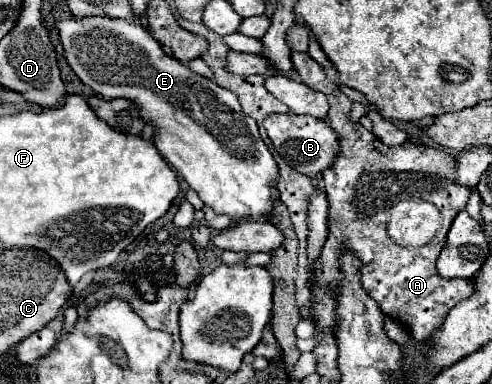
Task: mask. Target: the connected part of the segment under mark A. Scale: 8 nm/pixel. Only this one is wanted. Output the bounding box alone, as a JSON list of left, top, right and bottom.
[292,53,474,343]

